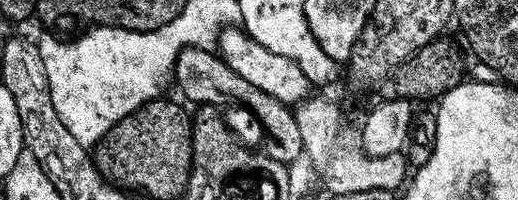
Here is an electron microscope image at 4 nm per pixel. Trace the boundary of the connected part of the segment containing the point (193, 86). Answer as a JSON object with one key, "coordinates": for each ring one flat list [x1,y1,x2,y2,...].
{"coordinates":[[188,47,179,55,174,84,183,88,189,100,199,105,219,106,228,127,244,145,271,157,275,161,292,163,304,156,301,131,297,127,294,112,282,105,273,95,265,95,261,87,253,87,233,67,224,63,223,58,207,47]]}

